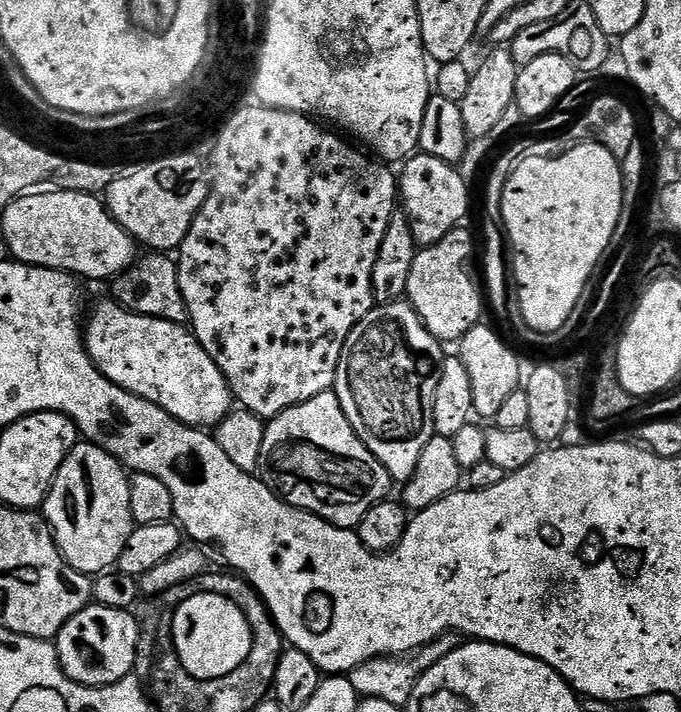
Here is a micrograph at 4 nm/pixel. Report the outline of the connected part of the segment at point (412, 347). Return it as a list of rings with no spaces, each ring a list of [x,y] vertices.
[[[404,300],[373,307],[348,339],[346,376],[348,372],[348,392],[352,395],[352,404],[350,400],[346,408],[348,420],[393,481],[406,482],[412,477],[422,450],[436,435],[434,398],[444,348]]]

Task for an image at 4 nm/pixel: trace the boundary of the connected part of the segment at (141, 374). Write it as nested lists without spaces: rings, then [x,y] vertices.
[[[105,298],[100,305],[92,312],[92,317],[87,317],[86,331],[84,333],[84,344],[88,347],[90,358],[95,362],[96,369],[98,369],[103,376],[110,378],[112,382],[118,386],[122,386],[126,390],[130,390],[134,394],[138,394],[142,398],[146,398],[150,402],[160,404],[173,416],[176,420],[181,420],[184,424],[193,426],[215,426],[221,424],[222,421],[228,416],[228,413],[233,411],[234,408],[234,395],[233,387],[229,384],[227,377],[224,376],[222,370],[210,358],[210,354],[206,354],[206,350],[196,341],[195,336],[185,325],[175,324],[174,322],[166,322],[159,320],[156,316],[139,316],[133,312],[127,312],[124,307],[111,298]]]

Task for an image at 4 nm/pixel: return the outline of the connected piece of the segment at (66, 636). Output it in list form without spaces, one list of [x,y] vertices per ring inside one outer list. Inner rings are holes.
[[[97,602],[89,604],[78,614],[74,614],[74,618],[70,618],[70,622],[66,622],[66,626],[62,626],[62,630],[54,637],[56,653],[60,656],[64,675],[88,688],[104,688],[108,684],[133,675],[132,667],[136,664],[136,647],[140,644],[140,628],[136,625],[132,614],[131,611],[107,608]]]

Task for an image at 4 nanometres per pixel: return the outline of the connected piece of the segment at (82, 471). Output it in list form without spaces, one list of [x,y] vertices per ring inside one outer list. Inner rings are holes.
[[[78,442],[62,462],[44,500],[42,515],[52,527],[64,561],[85,574],[115,569],[134,527],[132,482],[123,463],[97,444]]]

